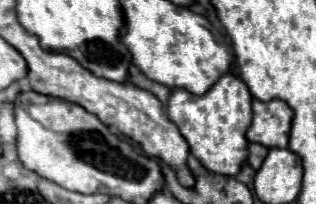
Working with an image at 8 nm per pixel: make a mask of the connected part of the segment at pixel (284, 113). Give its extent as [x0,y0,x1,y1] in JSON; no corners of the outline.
[246,100,292,148]

